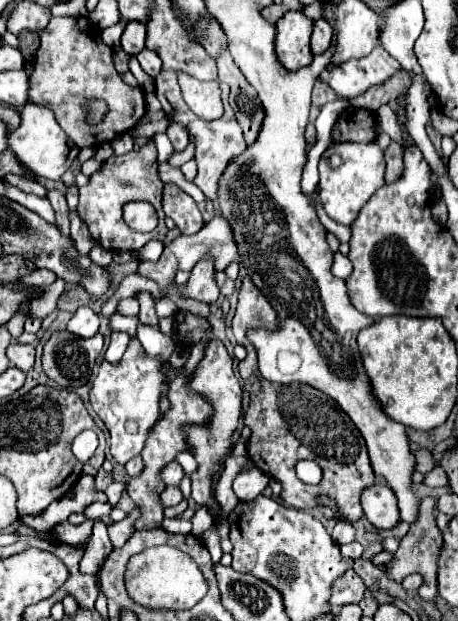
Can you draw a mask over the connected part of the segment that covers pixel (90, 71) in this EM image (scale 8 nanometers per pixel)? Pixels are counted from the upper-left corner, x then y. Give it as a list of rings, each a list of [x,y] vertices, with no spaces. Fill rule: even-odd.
[[[51,17],[47,29],[41,33],[41,47],[35,55],[35,69],[31,75],[31,93],[29,99],[33,103],[41,103],[45,107],[49,107],[61,129],[67,133],[67,137],[77,145],[77,147],[97,147],[103,141],[111,141],[117,135],[133,129],[141,117],[145,115],[145,97],[143,97],[143,89],[141,87],[129,87],[127,83],[121,81],[119,73],[113,67],[113,49],[107,47],[101,39],[99,39],[99,29],[95,25],[91,25],[89,19],[85,17]],[[93,101],[105,101],[107,105],[107,113],[103,115],[103,119],[97,125],[91,125],[87,121],[87,109]]]

